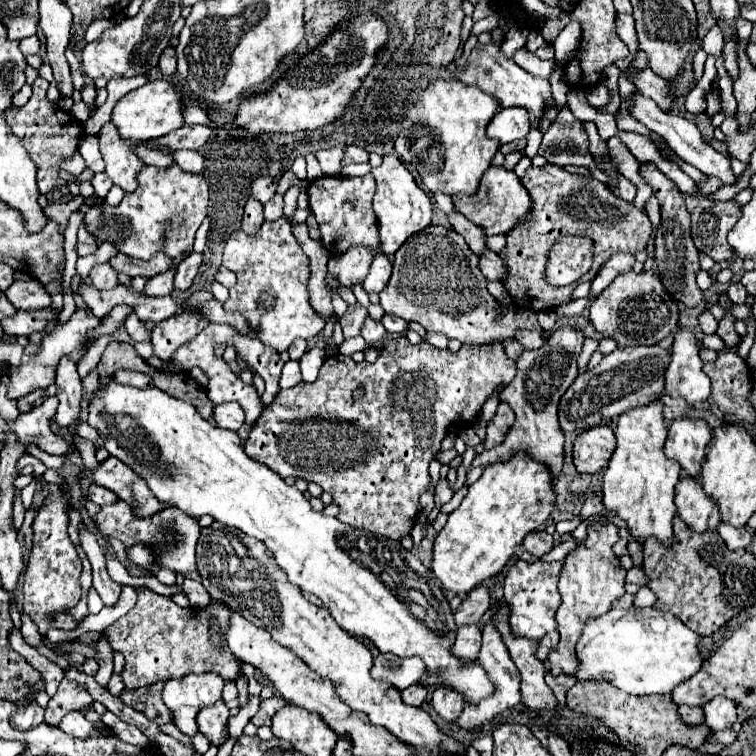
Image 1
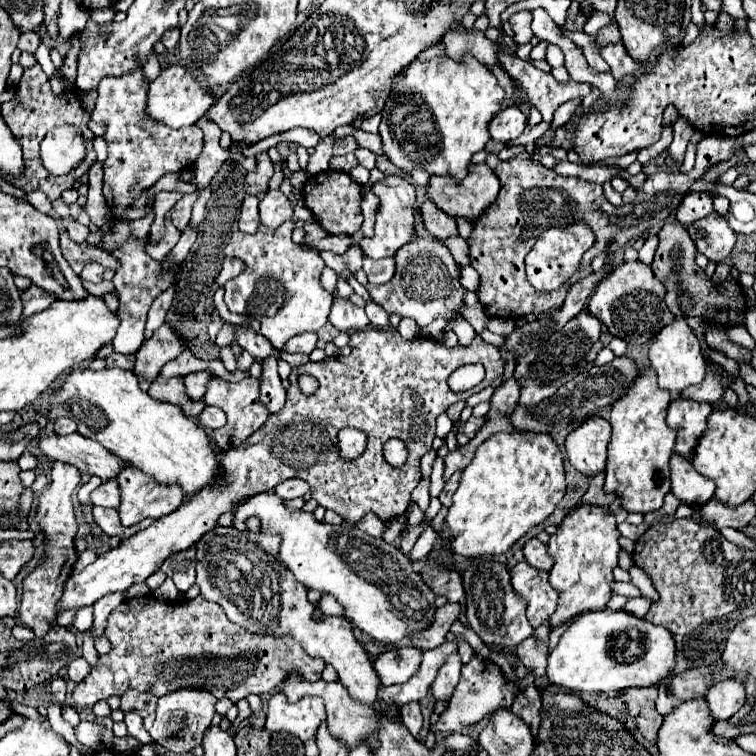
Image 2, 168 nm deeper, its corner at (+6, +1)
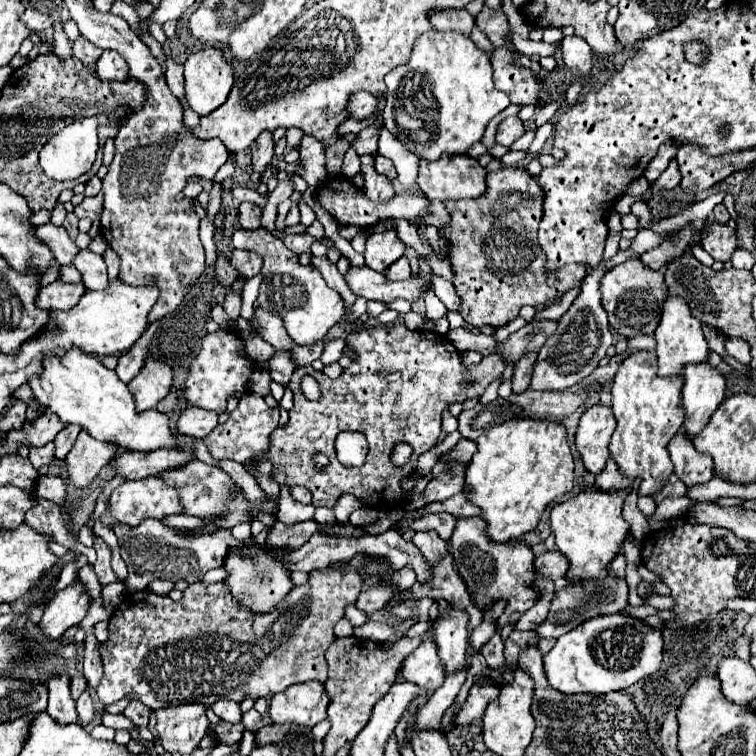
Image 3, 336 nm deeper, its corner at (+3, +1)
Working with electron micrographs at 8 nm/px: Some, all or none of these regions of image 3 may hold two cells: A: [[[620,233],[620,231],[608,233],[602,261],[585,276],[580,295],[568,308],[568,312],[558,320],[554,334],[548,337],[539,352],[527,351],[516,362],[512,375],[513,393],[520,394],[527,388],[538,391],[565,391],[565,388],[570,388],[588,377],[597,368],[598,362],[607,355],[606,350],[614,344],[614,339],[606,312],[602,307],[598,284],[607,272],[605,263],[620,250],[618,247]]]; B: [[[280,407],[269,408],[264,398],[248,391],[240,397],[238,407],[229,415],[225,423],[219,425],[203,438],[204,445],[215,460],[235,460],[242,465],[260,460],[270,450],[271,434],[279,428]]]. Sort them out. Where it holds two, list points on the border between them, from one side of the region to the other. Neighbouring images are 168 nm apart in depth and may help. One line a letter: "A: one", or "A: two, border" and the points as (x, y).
A: two, border (538, 352), (533, 363), (529, 387)
B: one

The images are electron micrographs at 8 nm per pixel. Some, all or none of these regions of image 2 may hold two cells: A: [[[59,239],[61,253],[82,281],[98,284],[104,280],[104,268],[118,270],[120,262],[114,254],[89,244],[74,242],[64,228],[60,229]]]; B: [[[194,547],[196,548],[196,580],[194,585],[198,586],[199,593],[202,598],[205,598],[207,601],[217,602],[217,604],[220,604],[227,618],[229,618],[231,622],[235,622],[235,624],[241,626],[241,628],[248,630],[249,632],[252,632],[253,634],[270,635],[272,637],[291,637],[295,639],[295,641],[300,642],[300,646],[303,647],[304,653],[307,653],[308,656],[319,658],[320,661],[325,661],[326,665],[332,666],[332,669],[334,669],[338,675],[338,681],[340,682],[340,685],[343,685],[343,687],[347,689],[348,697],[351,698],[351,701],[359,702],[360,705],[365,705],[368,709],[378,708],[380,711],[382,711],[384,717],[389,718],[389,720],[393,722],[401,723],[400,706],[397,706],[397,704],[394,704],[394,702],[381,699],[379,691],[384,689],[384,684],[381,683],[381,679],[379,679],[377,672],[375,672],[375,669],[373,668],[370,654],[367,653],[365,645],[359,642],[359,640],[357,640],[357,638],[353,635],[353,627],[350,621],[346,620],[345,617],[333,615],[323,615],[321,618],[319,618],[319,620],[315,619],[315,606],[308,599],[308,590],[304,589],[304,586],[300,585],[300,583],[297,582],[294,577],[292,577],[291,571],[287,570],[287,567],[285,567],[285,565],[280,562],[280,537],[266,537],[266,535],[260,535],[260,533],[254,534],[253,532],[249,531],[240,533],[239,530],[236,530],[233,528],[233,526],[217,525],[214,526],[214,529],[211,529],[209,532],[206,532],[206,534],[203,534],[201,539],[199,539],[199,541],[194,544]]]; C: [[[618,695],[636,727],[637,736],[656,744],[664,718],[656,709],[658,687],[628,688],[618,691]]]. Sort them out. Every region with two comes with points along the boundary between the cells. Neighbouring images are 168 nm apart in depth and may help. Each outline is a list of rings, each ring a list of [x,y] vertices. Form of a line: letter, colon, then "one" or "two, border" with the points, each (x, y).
A: two, border (104, 267), (96, 261), (89, 261), (81, 269), (80, 274)
B: one
C: one

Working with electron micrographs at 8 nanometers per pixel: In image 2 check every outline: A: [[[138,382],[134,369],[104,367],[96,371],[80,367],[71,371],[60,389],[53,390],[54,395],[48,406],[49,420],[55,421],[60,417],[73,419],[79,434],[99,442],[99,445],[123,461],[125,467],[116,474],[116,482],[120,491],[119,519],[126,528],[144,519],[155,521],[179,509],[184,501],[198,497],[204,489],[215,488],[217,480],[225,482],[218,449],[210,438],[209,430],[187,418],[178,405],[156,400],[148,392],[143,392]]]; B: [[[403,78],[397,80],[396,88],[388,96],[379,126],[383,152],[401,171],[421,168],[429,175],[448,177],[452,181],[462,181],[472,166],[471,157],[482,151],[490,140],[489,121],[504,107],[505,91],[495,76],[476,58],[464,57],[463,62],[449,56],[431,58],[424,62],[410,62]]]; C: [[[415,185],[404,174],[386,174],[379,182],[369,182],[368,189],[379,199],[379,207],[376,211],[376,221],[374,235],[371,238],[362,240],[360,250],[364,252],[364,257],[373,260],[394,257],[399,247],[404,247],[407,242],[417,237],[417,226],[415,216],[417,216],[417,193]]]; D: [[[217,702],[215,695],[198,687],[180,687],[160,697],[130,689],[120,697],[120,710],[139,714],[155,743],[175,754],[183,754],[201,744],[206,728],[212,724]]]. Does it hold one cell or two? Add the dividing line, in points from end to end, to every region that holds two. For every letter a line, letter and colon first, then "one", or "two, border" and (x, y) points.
A: two, border (125, 466), (130, 465), (146, 473), (160, 484), (176, 484), (184, 500)
B: one
C: one
D: two, border (158, 697), (155, 704), (155, 717), (150, 728), (147, 730)

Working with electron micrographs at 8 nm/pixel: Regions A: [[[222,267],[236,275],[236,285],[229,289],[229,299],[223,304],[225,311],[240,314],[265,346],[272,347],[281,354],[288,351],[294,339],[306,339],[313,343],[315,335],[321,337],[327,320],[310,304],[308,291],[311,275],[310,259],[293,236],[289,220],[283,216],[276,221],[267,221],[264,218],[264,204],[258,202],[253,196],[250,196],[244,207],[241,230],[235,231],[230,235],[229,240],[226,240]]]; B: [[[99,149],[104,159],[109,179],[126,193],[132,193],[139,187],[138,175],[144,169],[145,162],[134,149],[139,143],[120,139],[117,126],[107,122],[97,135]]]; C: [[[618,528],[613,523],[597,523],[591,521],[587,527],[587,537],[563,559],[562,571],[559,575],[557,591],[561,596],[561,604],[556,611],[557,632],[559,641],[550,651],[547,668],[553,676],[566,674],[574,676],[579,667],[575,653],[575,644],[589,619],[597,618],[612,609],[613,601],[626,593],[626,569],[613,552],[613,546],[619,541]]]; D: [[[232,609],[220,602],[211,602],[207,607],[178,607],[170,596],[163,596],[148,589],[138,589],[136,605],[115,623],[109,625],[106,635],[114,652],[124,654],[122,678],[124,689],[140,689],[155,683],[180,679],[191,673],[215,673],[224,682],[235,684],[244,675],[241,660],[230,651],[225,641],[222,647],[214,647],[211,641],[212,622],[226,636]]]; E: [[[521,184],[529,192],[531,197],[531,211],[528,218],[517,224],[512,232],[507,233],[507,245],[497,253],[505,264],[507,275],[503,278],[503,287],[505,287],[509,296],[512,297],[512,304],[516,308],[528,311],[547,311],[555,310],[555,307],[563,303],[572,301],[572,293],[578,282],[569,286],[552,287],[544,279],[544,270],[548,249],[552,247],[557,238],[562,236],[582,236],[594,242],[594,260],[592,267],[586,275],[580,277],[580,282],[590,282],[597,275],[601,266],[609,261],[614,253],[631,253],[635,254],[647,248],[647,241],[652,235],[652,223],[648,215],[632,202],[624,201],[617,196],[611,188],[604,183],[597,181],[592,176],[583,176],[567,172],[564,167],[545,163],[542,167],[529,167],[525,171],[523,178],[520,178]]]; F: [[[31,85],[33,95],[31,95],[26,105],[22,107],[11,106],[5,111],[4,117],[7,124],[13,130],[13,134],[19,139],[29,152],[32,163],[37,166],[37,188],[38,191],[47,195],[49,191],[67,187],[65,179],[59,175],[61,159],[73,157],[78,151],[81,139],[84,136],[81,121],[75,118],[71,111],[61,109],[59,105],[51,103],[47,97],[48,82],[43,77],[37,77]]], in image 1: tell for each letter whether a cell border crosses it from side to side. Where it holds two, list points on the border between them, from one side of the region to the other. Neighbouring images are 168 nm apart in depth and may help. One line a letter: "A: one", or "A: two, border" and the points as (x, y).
A: two, border (266, 220), (253, 234), (241, 230)
B: one
C: one
D: one
E: one
F: one

